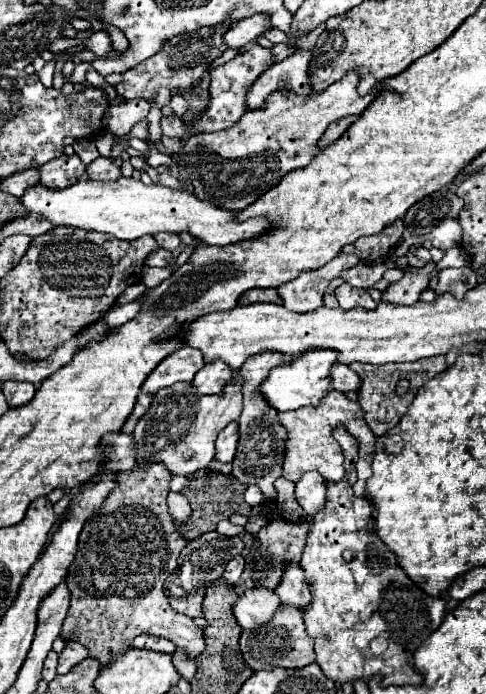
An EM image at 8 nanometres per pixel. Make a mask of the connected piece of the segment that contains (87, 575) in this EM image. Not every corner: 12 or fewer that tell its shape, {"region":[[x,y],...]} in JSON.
{"region":[[166,465],[120,473],[80,533],[60,635],[102,667],[204,629],[164,581],[188,543]]}

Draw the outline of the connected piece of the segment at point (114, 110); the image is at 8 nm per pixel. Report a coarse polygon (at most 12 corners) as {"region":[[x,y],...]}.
{"region":[[146,99],[110,107],[104,123],[114,135],[128,135],[150,111]]}

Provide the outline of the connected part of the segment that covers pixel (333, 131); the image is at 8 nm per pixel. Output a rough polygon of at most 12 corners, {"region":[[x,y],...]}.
{"region":[[342,117],[328,125],[320,149],[334,143],[358,117]]}

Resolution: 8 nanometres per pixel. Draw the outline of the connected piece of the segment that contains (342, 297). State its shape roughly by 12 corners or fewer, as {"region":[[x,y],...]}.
{"region":[[342,283],[336,299],[342,309],[374,309],[378,303],[366,289]]}

